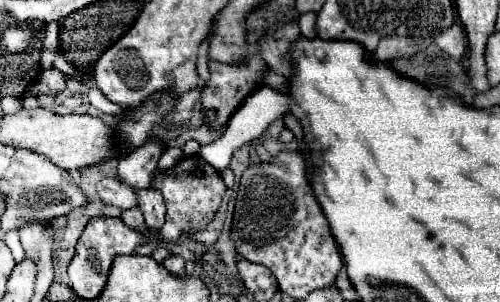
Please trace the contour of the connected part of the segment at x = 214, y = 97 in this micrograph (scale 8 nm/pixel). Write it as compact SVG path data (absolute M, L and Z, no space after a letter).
M254 50L254 58L248 60L246 66L230 66L230 64L210 60L208 68L210 68L210 80L202 88L202 114L208 114L210 110L216 112L214 120L206 122L210 128L216 130L216 128L222 128L230 120L230 116L244 102L244 98L248 98L248 94L254 92L254 88L262 86L262 74L266 70L266 62L258 54L258 50Z

